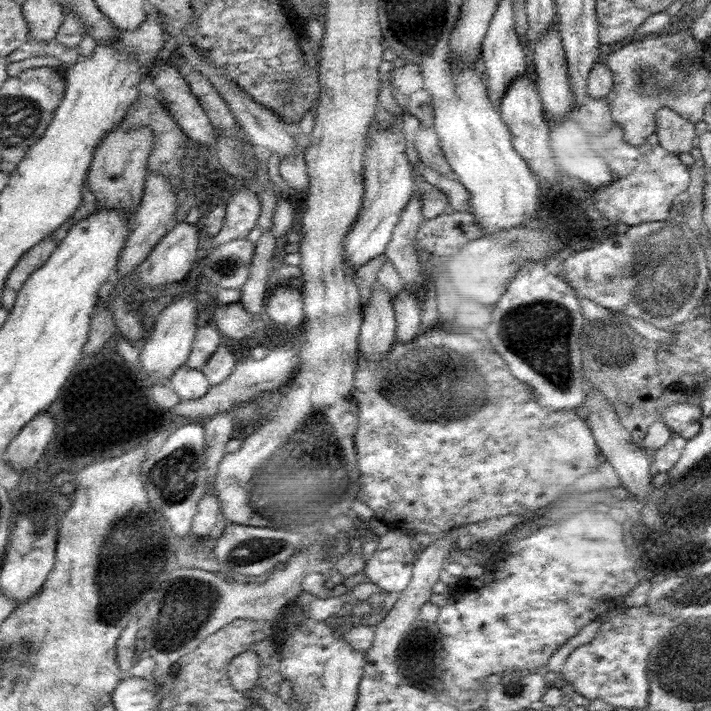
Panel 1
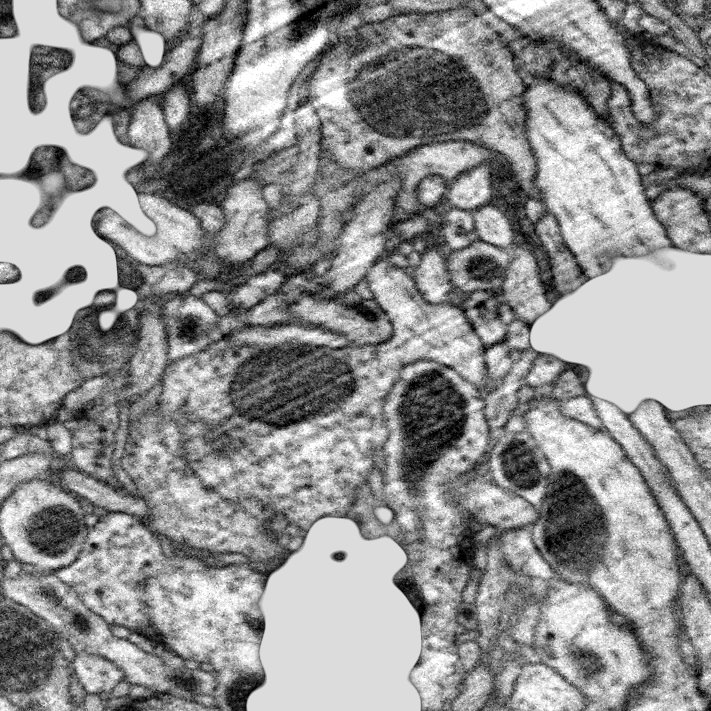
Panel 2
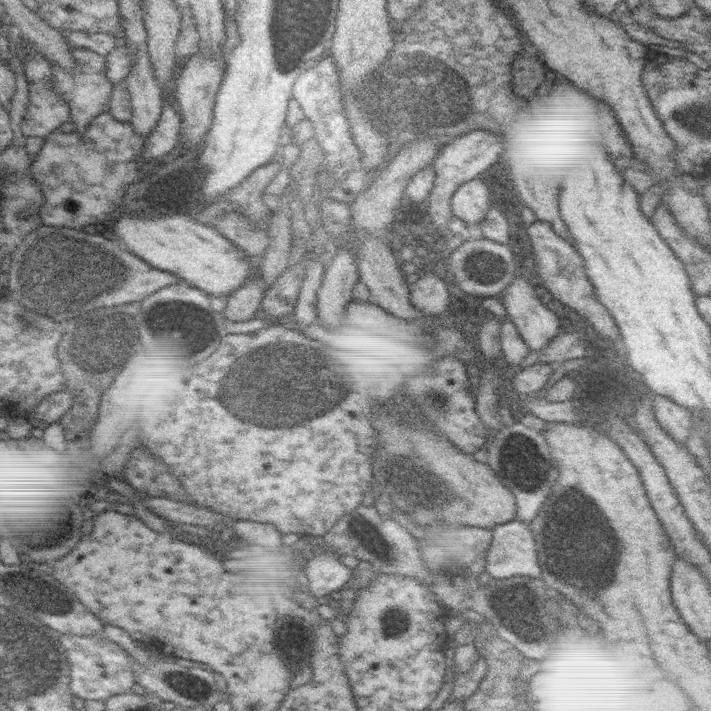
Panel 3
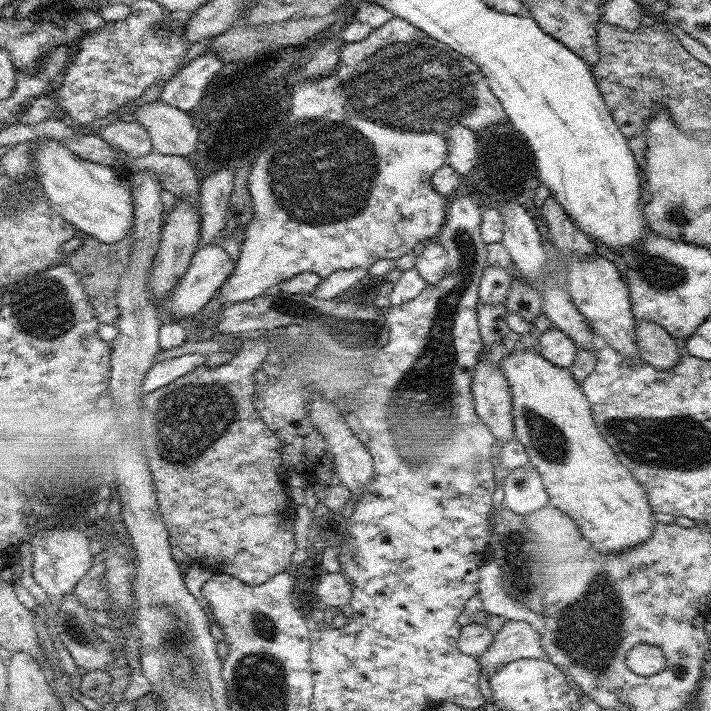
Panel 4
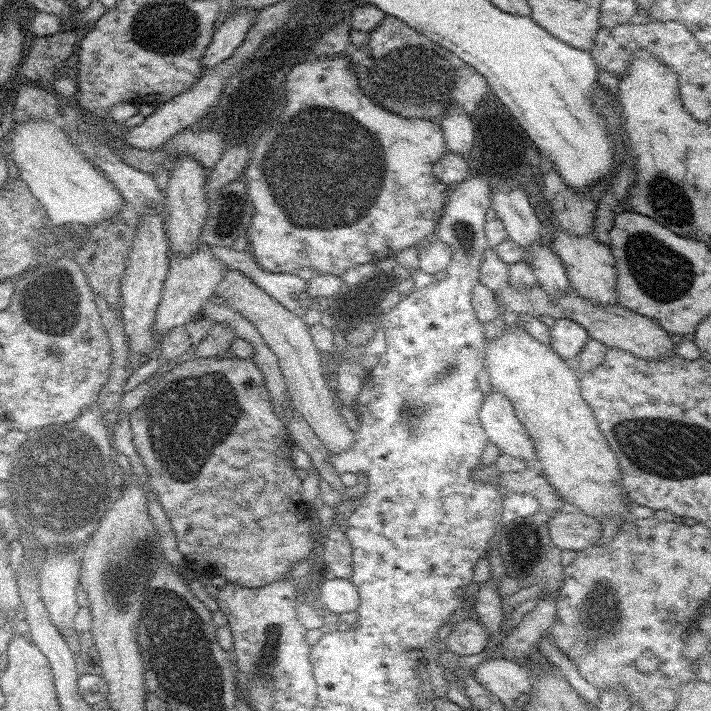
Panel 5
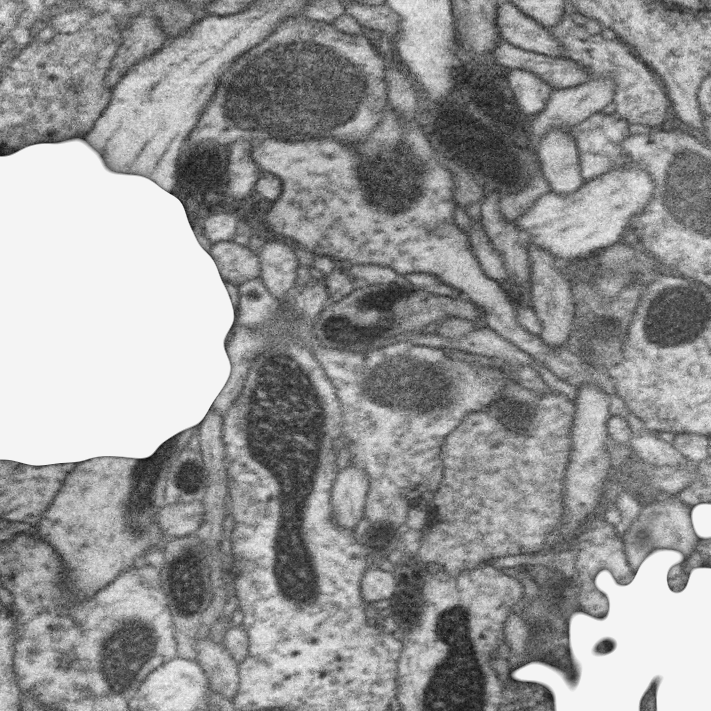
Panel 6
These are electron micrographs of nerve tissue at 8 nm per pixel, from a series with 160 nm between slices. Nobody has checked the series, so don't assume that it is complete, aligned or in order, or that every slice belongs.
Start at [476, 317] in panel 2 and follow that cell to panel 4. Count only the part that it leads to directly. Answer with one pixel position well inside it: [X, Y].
[494, 289]

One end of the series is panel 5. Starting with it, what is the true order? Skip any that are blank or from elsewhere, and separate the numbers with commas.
5, 4, 6, 2, 3, 1

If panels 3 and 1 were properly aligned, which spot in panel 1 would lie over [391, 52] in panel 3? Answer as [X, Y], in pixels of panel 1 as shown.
[319, 52]

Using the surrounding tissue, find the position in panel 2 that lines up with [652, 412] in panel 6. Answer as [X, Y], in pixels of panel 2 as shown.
[58, 412]

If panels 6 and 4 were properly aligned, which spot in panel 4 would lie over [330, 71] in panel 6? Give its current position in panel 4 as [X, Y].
[380, 71]

